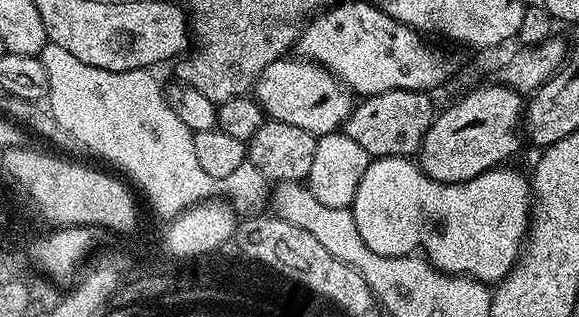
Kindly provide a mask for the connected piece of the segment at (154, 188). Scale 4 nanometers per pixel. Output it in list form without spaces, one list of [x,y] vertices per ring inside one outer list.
[[[48,43],[39,53],[39,62],[49,75],[49,91],[46,100],[49,110],[57,122],[65,127],[65,131],[76,146],[84,145],[91,153],[112,161],[120,174],[128,173],[137,184],[143,188],[145,196],[151,200],[151,205],[166,219],[174,219],[187,209],[201,201],[222,195],[229,199],[229,204],[236,214],[259,213],[269,205],[272,186],[267,177],[253,167],[248,159],[233,171],[233,175],[225,175],[225,179],[213,179],[213,175],[205,175],[200,166],[193,139],[195,134],[181,119],[177,119],[177,111],[169,107],[164,86],[155,82],[154,72],[146,69],[130,69],[129,71],[105,71],[101,67],[89,67],[89,63],[81,63],[81,59],[69,55],[65,47],[57,47]]]

